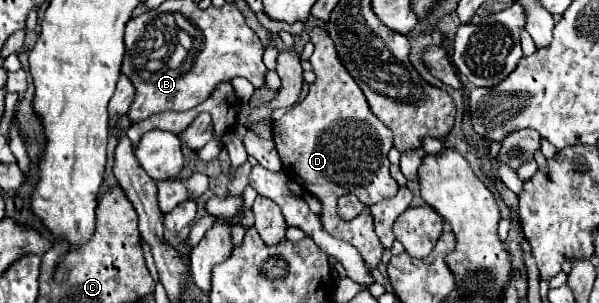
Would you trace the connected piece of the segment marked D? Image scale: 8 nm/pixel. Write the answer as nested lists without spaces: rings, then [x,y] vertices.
[[[313,26],[309,30],[309,42],[315,46],[309,62],[313,64],[317,80],[309,86],[309,94],[299,106],[293,106],[281,120],[273,122],[273,142],[277,144],[283,172],[321,202],[319,218],[323,228],[333,238],[355,246],[363,256],[367,270],[375,270],[385,248],[373,230],[369,210],[363,210],[357,218],[345,222],[337,214],[337,200],[345,194],[355,194],[365,206],[371,206],[377,200],[397,194],[399,184],[389,172],[391,162],[387,158],[387,152],[393,148],[393,134],[369,110],[365,94],[339,62],[339,54],[327,30]]]

